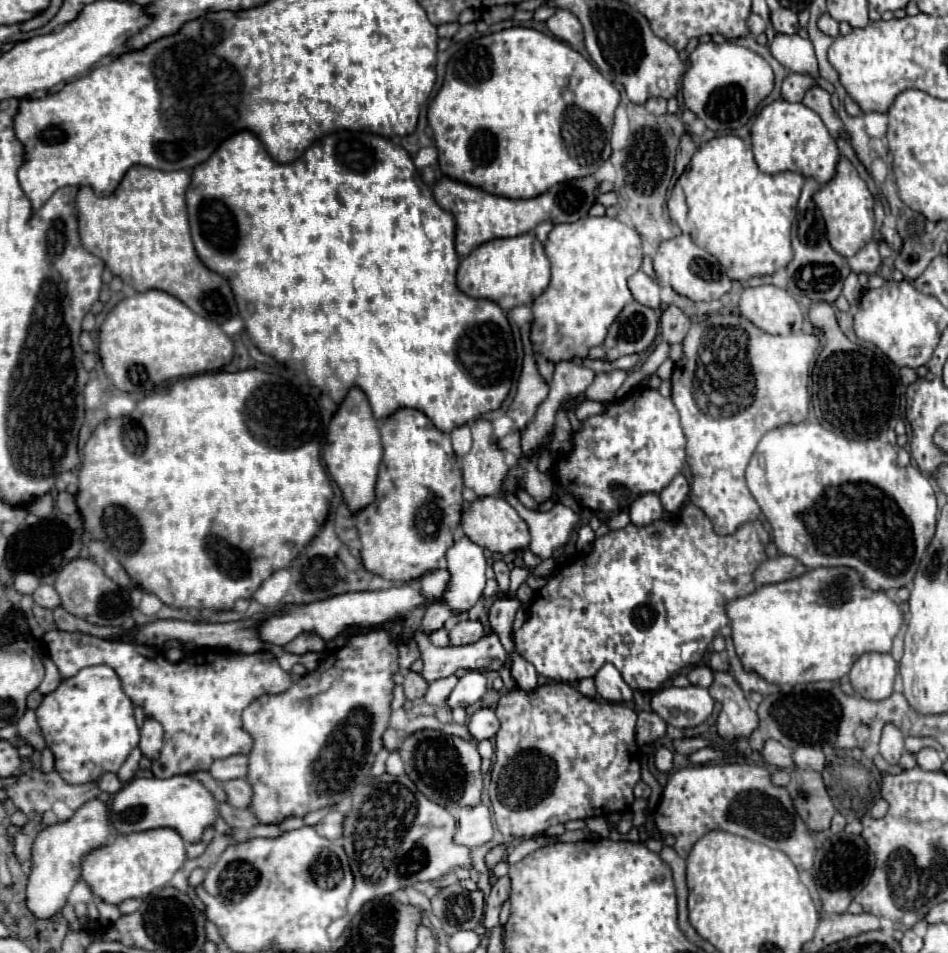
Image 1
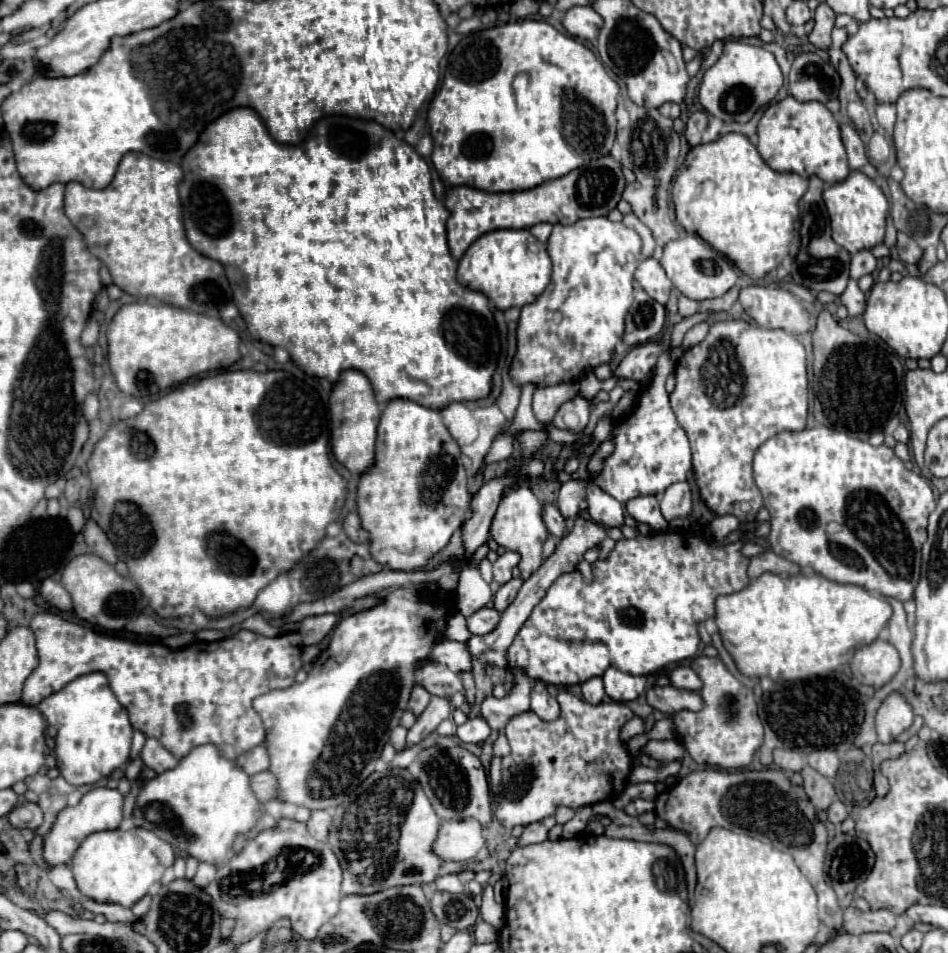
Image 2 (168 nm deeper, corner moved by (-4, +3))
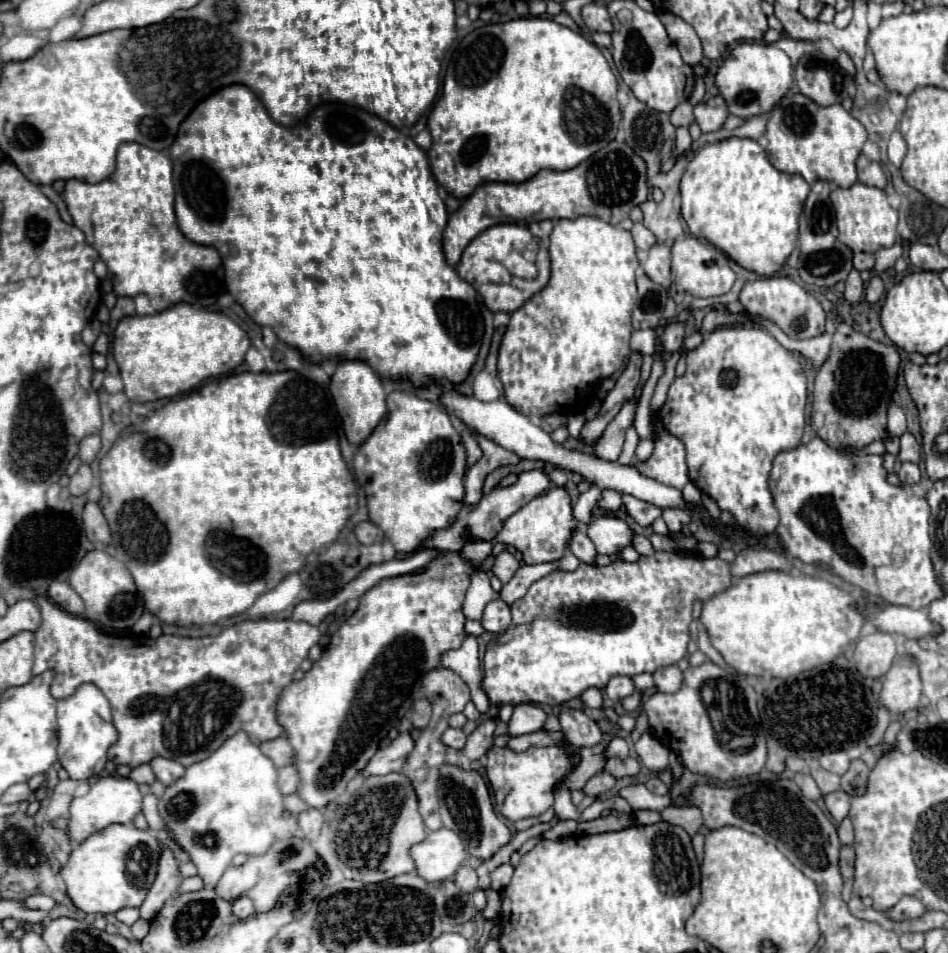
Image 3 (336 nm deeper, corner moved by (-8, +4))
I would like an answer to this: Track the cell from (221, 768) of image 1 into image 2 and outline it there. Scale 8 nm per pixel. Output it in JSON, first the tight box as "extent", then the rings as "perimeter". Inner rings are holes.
{"extent":[234,746,268,774],"perimeter":[[[256,746],[254,750],[250,750],[248,754],[238,756],[234,762],[238,762],[238,766],[242,766],[242,770],[246,770],[246,774],[258,774],[268,770],[268,752],[264,746]]]}

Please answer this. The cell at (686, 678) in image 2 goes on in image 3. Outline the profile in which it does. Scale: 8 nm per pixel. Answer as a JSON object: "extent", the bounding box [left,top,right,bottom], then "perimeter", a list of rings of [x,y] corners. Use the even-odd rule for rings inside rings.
{"extent":[652,665,682,693],"perimeter":[[[676,665],[656,669],[652,673],[652,677],[654,677],[656,689],[662,693],[676,693],[680,689],[680,683],[682,683],[682,671]]]}

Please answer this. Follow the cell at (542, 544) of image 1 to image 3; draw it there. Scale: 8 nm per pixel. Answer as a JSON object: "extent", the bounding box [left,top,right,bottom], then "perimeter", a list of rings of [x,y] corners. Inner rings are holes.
{"extent":[596,399,636,461],"perimeter":[[[630,399],[622,405],[618,415],[610,421],[602,439],[596,443],[596,455],[598,457],[608,459],[608,461],[618,459],[618,455],[622,451],[622,443],[624,443],[624,433],[634,423],[634,409],[636,409],[636,401]]]}

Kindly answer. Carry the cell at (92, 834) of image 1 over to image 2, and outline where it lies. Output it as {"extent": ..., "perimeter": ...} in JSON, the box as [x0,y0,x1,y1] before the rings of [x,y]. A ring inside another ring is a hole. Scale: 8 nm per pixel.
{"extent":[44,788,124,868],"perimeter":[[[96,788],[88,794],[82,796],[82,800],[76,806],[68,806],[64,808],[54,826],[50,828],[50,832],[44,838],[44,860],[54,868],[60,864],[68,864],[74,856],[74,852],[78,850],[78,846],[84,842],[84,838],[88,838],[94,832],[102,832],[102,830],[114,830],[120,826],[122,820],[122,804],[124,804],[124,796],[118,790],[110,790],[110,788]]]}

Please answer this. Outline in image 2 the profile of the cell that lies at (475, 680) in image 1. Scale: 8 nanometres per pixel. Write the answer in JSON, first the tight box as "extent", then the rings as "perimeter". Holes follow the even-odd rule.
{"extent":[408,696,456,744],"perimeter":[[[432,696],[428,708],[420,714],[418,722],[408,730],[408,742],[412,742],[412,744],[422,742],[430,732],[436,732],[436,728],[442,720],[452,718],[454,710],[456,708],[448,698],[434,698]]]}

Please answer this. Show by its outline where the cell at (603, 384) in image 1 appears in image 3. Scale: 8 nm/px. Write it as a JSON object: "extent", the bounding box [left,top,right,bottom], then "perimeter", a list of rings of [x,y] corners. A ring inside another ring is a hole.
{"extent":[662,321,686,353],"perimeter":[[[682,321],[678,323],[672,323],[666,327],[664,335],[662,335],[662,345],[666,351],[674,353],[682,347],[682,341],[684,341],[684,333],[686,333],[686,325]]]}

